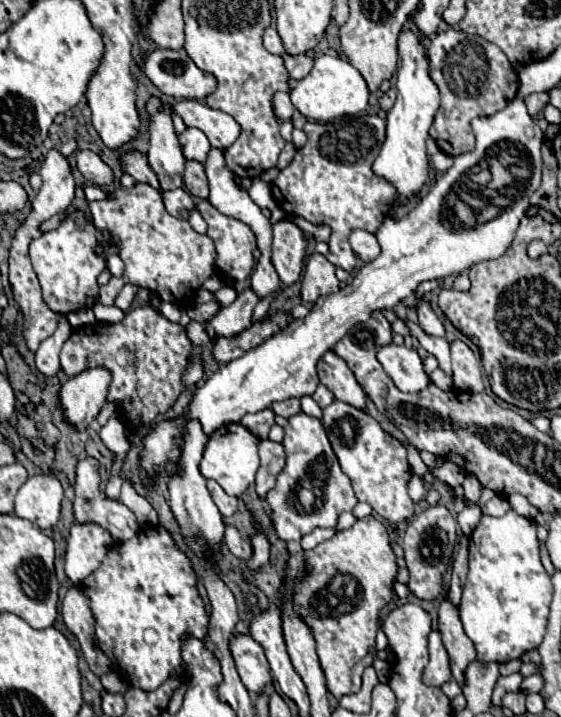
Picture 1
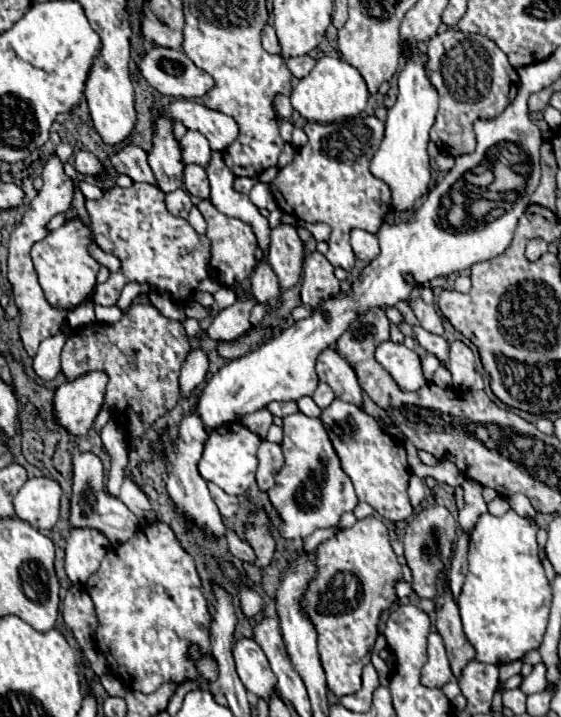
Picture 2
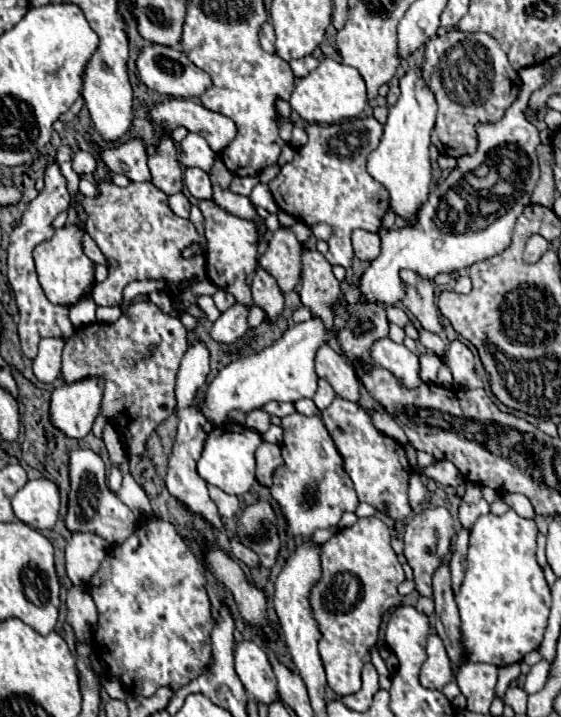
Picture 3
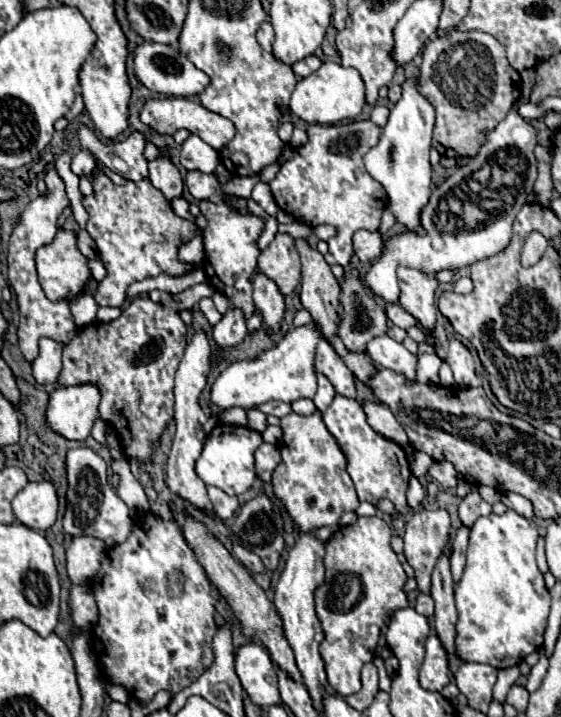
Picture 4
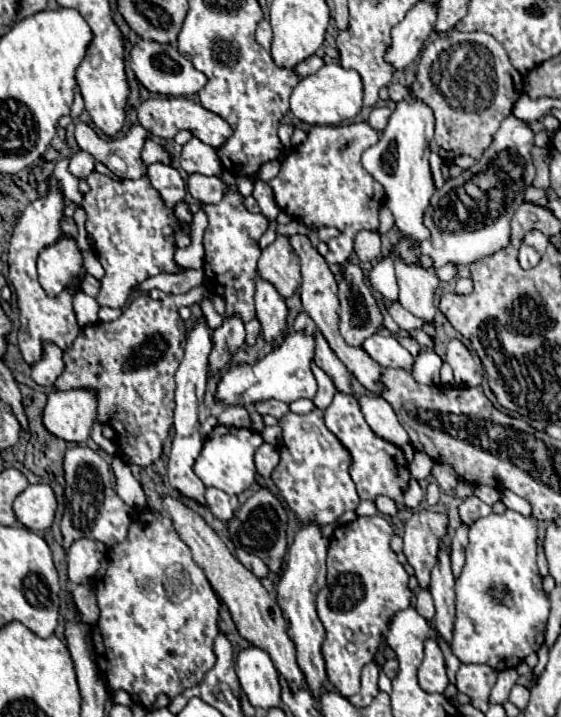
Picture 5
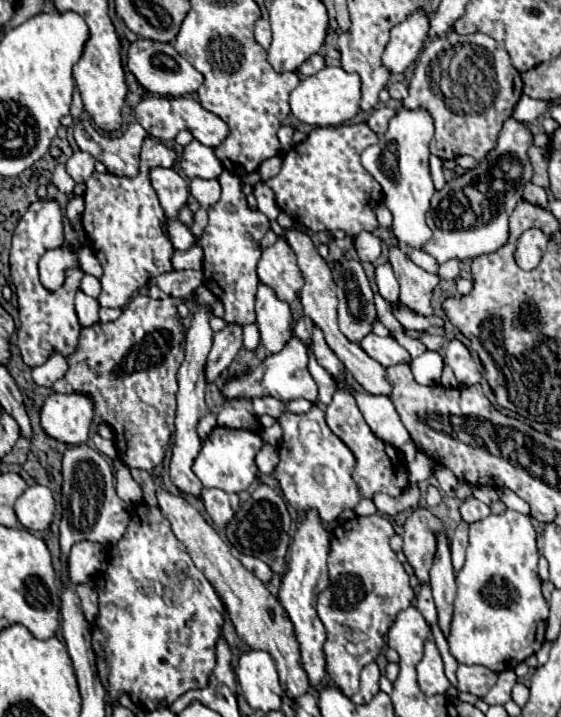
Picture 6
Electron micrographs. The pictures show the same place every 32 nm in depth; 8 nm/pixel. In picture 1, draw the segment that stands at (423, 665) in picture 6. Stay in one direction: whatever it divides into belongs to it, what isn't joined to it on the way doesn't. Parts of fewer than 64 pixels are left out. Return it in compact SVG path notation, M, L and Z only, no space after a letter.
M436 630L430 632L430 636L428 636L428 652L430 652L430 662L424 668L422 682L426 686L442 686L444 682L452 680L448 654L446 654L446 648L442 644L440 632L436 632Z

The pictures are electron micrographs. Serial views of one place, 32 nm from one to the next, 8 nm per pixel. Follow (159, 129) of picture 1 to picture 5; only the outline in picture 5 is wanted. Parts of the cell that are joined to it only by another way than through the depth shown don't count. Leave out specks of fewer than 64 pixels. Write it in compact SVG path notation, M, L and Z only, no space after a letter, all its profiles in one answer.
M152 164L148 166L148 178L160 192L160 198L168 210L174 210L186 200L186 182L176 168L166 164Z

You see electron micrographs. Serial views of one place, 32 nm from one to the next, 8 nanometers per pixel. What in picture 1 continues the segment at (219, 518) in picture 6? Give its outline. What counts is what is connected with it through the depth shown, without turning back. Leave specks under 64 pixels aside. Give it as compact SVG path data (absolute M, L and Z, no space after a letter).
M208 480L208 490L210 490L210 496L216 502L216 506L218 506L222 516L232 516L238 510L238 498L236 496L228 496L216 482Z

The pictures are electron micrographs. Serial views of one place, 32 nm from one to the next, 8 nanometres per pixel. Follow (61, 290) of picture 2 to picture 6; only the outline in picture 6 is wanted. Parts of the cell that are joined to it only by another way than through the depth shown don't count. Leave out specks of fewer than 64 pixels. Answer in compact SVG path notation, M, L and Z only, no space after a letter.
M62 246L58 250L46 252L40 258L40 280L42 280L42 284L48 290L56 290L64 280L66 268L72 268L72 266L78 266L76 252L72 248Z

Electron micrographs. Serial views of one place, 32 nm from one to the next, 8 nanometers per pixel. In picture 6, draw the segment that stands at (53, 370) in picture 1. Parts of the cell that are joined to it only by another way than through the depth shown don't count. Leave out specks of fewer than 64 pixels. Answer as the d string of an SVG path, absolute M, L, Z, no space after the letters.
M50 356L42 366L36 366L32 370L32 378L38 386L50 388L56 380L64 378L68 372L68 362L62 356Z

